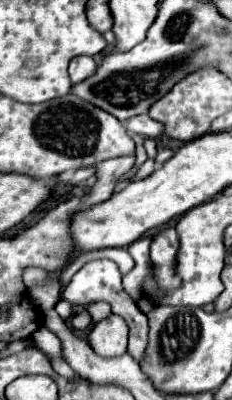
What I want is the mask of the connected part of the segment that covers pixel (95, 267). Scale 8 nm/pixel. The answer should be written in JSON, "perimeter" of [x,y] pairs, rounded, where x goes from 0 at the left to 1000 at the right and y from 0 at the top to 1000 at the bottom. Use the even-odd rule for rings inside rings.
{"perimeter":[[[440,648],[440,653],[388,653],[388,658],[371,658],[310,693],[310,703],[276,718],[267,748],[293,753],[302,763],[379,763],[379,758],[405,758],[405,753],[457,753],[457,758],[474,758],[483,783],[534,793],[543,808],[552,808],[552,818],[560,818],[560,853],[552,853],[560,888],[578,888],[578,898],[612,893],[621,868],[629,868],[629,843],[638,843],[638,793],[595,773],[586,753],[534,728],[534,718],[526,718],[526,688],[517,688],[517,673],[500,668],[491,653]]]}

